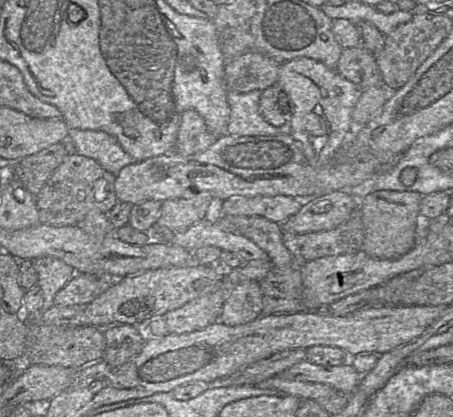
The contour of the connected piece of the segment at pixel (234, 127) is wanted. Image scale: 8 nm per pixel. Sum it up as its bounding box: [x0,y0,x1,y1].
[227,91,287,136]

